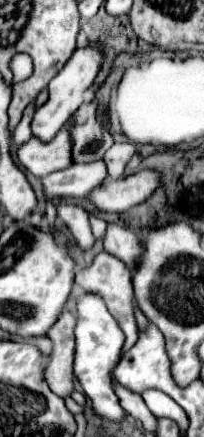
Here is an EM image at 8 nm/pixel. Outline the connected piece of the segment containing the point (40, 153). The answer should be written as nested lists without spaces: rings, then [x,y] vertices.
[[[70,117],[60,133],[50,141],[44,143],[38,137],[32,137],[26,145],[18,149],[20,163],[36,177],[46,177],[54,171],[62,171],[74,163],[72,159],[72,125],[74,117]]]

